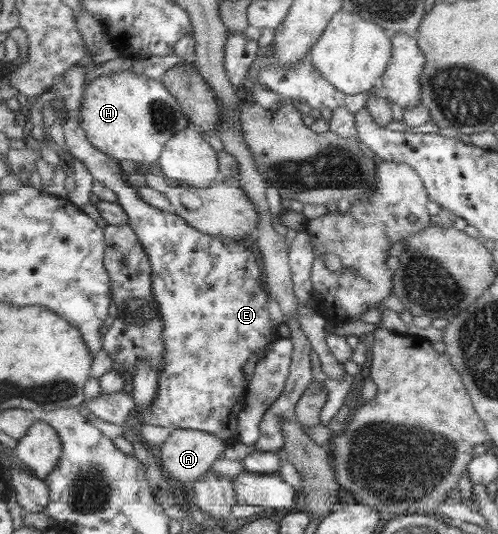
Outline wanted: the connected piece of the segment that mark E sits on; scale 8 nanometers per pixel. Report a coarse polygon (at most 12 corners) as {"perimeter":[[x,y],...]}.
{"perimeter":[[55,86],[66,144],[119,196],[152,265],[165,367],[143,423],[239,441],[285,334],[259,256],[144,202]]}

